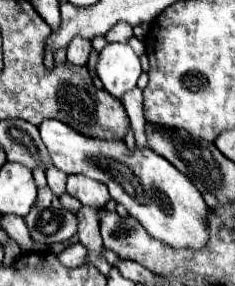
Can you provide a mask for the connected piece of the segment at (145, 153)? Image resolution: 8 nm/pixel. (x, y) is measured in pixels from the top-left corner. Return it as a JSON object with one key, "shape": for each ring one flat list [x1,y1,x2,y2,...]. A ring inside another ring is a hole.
{"shape":[[46,119,38,125,40,137,50,151,54,165,72,175,80,173,90,179,104,183,110,191,110,197,124,205,126,211,138,219,138,223,158,241,174,247,174,249,200,249,208,243,208,227,206,213,210,211,204,203,200,191,194,183,180,173,172,163,164,157,156,155,152,149,134,149,128,151,124,143,118,141,102,141,76,133,72,127]]}

